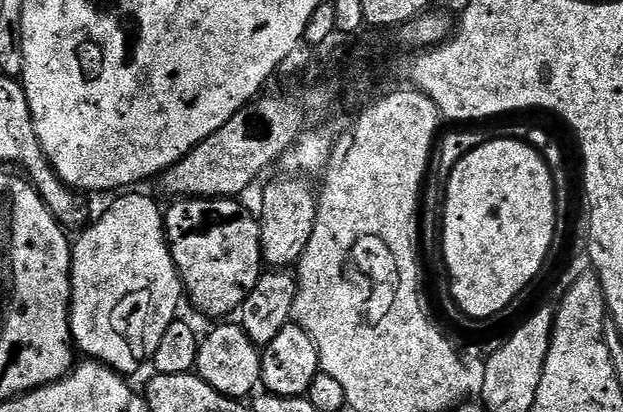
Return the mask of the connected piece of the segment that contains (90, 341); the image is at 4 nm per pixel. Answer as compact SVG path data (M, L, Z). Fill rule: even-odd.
M125 192L117 198L101 214L98 222L90 221L88 225L80 231L81 234L72 243L73 251L73 273L71 275L71 301L69 304L69 330L73 333L73 341L76 349L85 353L86 359L94 362L101 362L104 366L109 366L116 370L122 376L130 376L141 365L148 363L153 357L155 348L159 348L159 340L163 340L163 332L178 317L177 309L183 306L183 287L181 285L181 276L178 274L173 257L169 251L169 239L165 237L165 216L162 207L157 207L157 202L153 198L148 198L145 194L133 194L137 192Z

